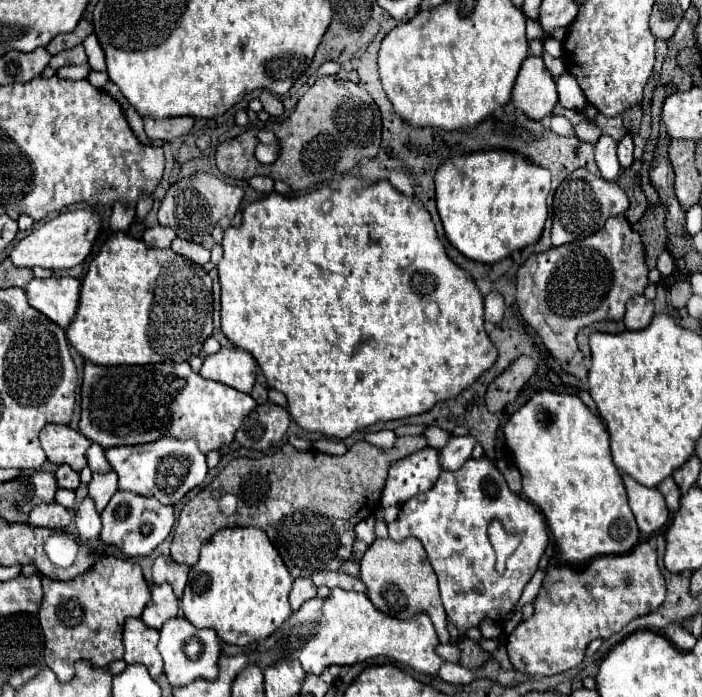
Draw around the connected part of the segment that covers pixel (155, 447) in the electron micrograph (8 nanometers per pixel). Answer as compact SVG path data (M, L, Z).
M162 437L136 447L112 447L106 451L106 457L112 469L118 473L120 489L146 497L156 497L164 505L178 503L188 491L202 485L208 471L206 457L192 437L188 437L186 441L176 437Z

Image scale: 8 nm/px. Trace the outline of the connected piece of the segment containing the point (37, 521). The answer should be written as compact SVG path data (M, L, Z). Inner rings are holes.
M42 503L32 509L30 525L32 527L50 527L50 529L64 529L72 521L72 511L62 507L60 503Z

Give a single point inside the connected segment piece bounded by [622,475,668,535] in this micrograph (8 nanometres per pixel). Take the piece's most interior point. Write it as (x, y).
(648, 505)

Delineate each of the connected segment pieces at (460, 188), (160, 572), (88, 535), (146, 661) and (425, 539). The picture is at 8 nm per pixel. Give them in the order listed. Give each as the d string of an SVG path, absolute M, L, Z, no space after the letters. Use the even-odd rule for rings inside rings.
M497 149L476 151L464 157L452 157L438 167L434 183L436 183L436 205L446 237L468 259L492 265L508 257L512 251L524 249L540 239L548 215L546 195L550 191L550 171L544 171L544 167L534 165L522 155Z
M160 555L152 565L152 579L156 585L160 585L164 581L170 583L176 597L182 597L182 591L184 591L186 579L188 579L188 571L190 571L188 565L180 565L172 557Z
M86 497L82 501L82 505L78 507L76 515L74 515L76 527L78 527L78 539L80 541L96 541L102 529L102 521L100 521L100 513L96 511L96 505L90 497Z
M126 619L124 623L124 661L146 665L152 679L164 671L162 657L156 649L158 631L150 629L142 619Z
M482 457L482 459L468 459L458 471L444 471L444 473L440 473L440 477L436 479L436 483L432 485L432 489L428 491L428 493L422 493L422 495L416 495L416 497L412 497L408 503L404 503L402 507L400 507L400 513L398 513L398 517L392 521L392 523L388 523L388 531L390 531L390 537L394 539L394 541L402 541L402 539L406 539L406 537L416 537L416 539L420 539L422 541L422 545L424 545L424 549L426 549L426 553L428 553L428 559L430 559L430 565L434 567L434 573L438 575L438 585L440 585L440 595L442 595L442 603L444 603L444 609L446 609L446 615L448 615L448 619L458 627L458 631L464 635L464 631L468 629L468 627L478 627L478 623L482 621L482 619L486 619L486 617L490 617L490 619L496 619L496 621L504 621L506 619L506 615L512 611L512 607L518 603L518 599L520 599L520 595L522 595L522 589L526 587L526 583L532 579L532 575L536 573L536 569L538 569L538 561L540 561L540 557L544 555L544 551L546 551L546 545L548 545L548 531L546 531L546 521L544 521L544 517L542 517L542 513L538 511L538 507L536 505L532 505L530 501L526 501L526 499L522 499L520 495L516 495L516 493L512 493L510 489L508 489L508 485L506 485L506 479L504 479L504 475L496 469L496 465L490 461L490 459L486 459L486 457ZM494 519L498 519L502 525L504 525L504 529L508 529L510 533L516 533L516 535L520 535L520 545L516 547L516 551L508 557L508 561L504 561L504 563L498 563L497 557L497 566L501 569L505 569L506 571L502 573L502 575L498 575L498 571L496 571L496 553L494 553L494 549L492 549L492 545L490 545L490 539L488 539L488 533L486 533L486 529L488 529L488 525L494 521Z

